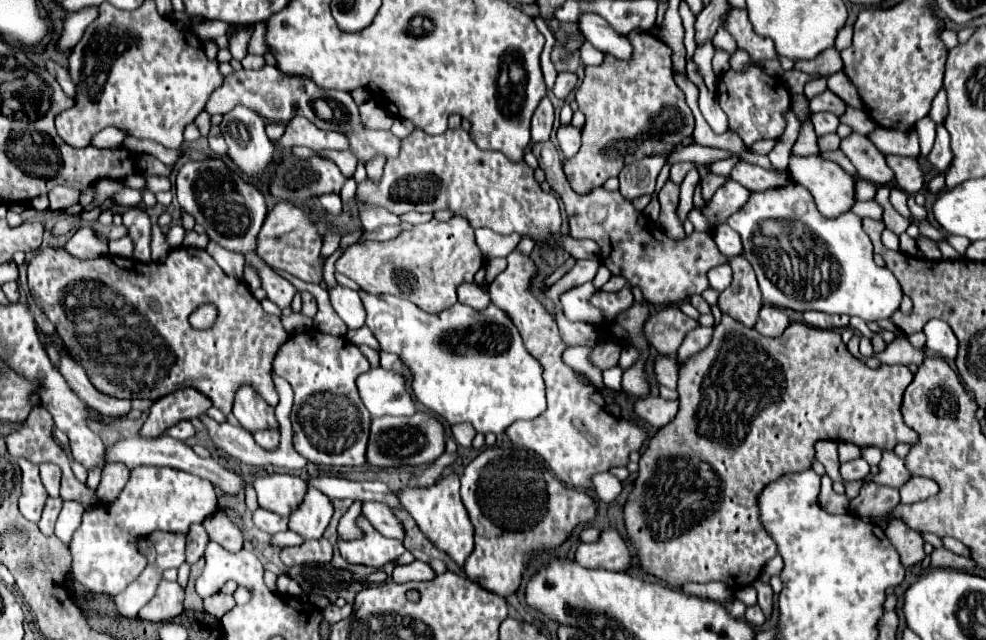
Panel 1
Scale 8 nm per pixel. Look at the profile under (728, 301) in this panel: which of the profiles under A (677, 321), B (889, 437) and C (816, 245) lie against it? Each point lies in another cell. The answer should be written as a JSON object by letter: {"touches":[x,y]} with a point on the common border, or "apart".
{"A":"apart","B":{"touches":[737,320]},"C":{"touches":[756,278]}}

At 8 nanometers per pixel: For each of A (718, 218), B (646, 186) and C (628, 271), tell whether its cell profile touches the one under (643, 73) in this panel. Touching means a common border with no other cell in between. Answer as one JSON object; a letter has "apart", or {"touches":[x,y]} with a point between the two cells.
{"A":"apart","B":{"touches":[639,159]},"C":{"touches":[571,186]}}

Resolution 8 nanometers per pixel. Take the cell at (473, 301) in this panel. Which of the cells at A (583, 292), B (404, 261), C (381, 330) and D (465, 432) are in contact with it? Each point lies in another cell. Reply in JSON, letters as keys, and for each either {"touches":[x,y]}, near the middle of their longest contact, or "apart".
{"A":"apart","B":{"touches":[458,286]},"C":{"touches":[471,307]},"D":"apart"}

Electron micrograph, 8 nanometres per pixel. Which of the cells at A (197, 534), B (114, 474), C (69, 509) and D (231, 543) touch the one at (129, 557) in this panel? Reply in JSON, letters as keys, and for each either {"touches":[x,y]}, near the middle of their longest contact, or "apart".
{"A":{"touches":[191,523]},"B":{"touches":[119,493]},"C":{"touches":[77,527]},"D":{"touches":[210,514]}}

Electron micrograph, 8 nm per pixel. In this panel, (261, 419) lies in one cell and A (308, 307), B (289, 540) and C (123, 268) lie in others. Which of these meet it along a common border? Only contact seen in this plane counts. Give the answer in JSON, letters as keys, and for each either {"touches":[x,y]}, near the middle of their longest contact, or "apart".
{"A":"apart","B":"apart","C":{"touches":[256,391]}}

